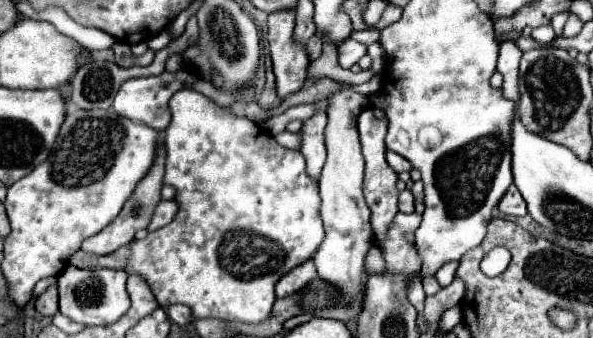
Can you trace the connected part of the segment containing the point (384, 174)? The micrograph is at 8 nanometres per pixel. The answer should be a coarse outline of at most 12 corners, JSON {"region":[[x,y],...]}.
{"region":[[357,117],[365,157],[363,193],[381,243],[399,213],[397,173],[385,161],[387,117]]}

